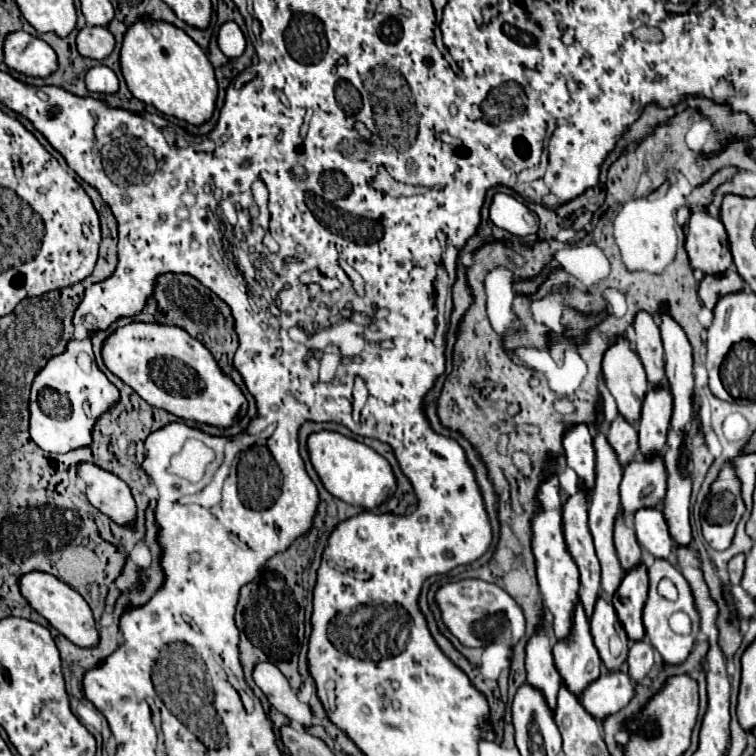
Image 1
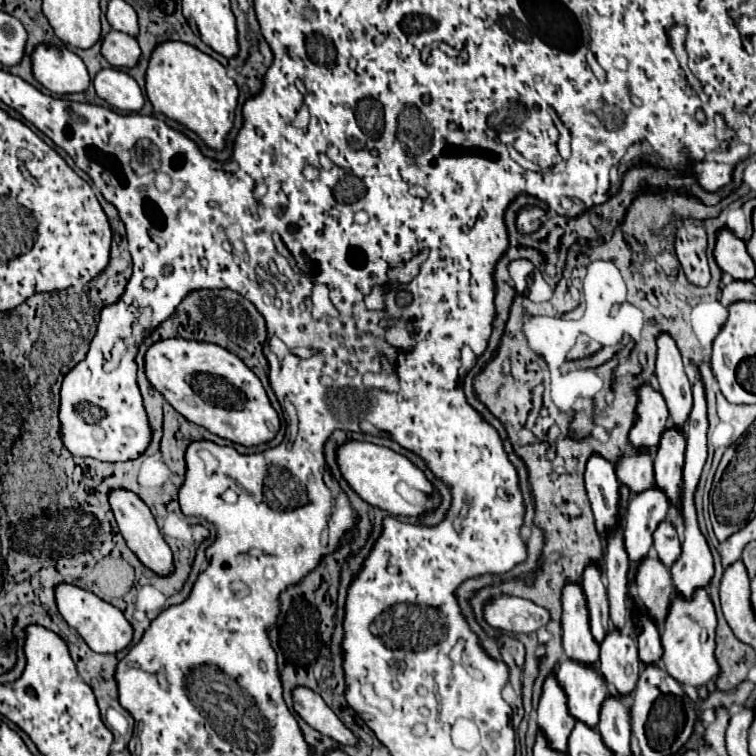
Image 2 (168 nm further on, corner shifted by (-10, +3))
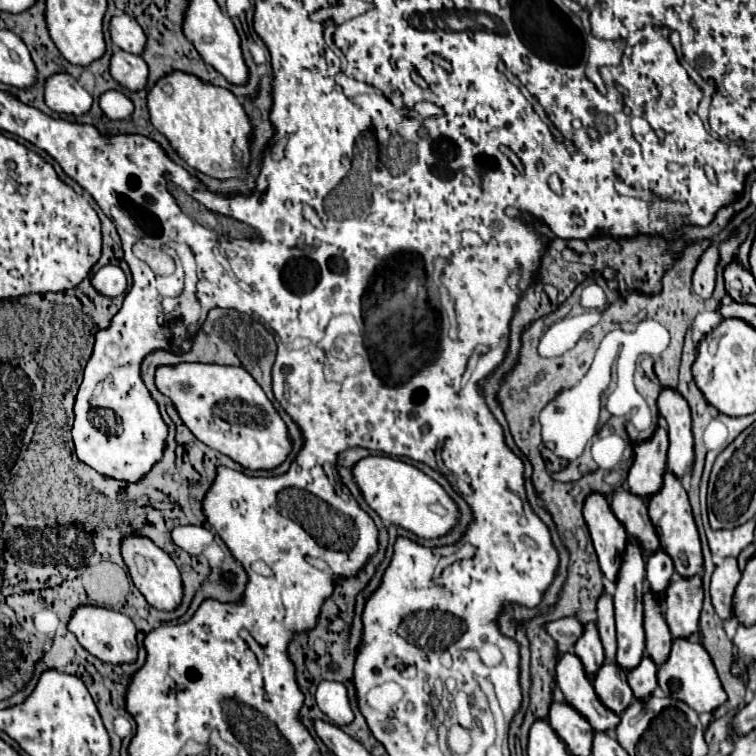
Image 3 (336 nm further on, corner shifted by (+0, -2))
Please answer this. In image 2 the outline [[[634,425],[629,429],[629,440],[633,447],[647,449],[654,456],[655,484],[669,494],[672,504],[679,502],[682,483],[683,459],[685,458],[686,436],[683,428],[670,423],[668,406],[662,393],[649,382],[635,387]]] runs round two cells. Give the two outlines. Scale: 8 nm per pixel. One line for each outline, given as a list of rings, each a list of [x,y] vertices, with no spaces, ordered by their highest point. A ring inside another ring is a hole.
[[[649,382],[635,387],[634,425],[629,429],[629,440],[633,447],[647,449],[655,454],[659,436],[663,428],[670,424],[670,413],[662,393],[654,389]]]
[[[670,423],[667,428],[663,428],[653,454],[655,484],[669,494],[672,504],[679,502],[685,445],[686,436],[683,428]]]

